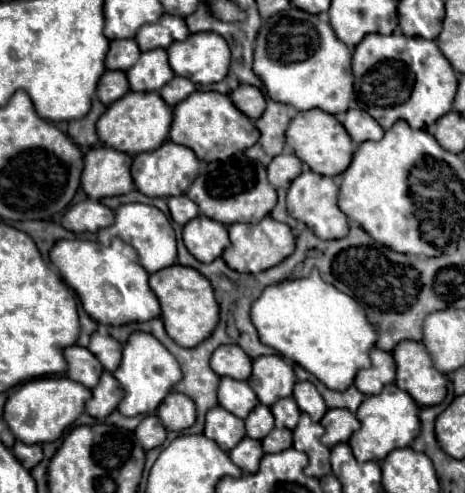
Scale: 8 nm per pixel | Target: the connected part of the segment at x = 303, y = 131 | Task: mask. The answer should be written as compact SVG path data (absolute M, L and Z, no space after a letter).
M319 109L297 113L297 117L287 129L287 145L303 163L311 167L311 171L327 177L341 175L349 167L353 157L353 141L349 133L345 133L345 127L333 115L323 113Z

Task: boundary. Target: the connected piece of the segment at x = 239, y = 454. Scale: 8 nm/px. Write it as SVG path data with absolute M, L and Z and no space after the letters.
M245 437L241 439L241 443L229 451L229 457L231 461L241 467L243 471L247 473L257 473L257 465L263 457L263 449L261 449L261 441L257 439L251 439L251 437Z

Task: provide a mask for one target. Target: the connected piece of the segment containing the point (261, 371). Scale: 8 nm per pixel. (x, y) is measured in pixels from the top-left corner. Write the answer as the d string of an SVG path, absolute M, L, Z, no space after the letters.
M263 355L253 361L253 373L247 383L257 393L259 401L271 407L281 397L293 395L295 373L293 367L283 357Z

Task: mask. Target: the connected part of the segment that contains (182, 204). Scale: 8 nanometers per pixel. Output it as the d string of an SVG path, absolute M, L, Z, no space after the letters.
M179 195L179 197L169 197L167 199L169 211L173 221L177 221L179 225L185 225L187 221L191 221L193 217L199 215L199 207L187 197L187 195Z

